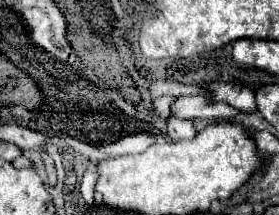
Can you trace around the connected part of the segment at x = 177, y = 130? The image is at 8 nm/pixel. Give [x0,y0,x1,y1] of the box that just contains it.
[170,117,198,141]

